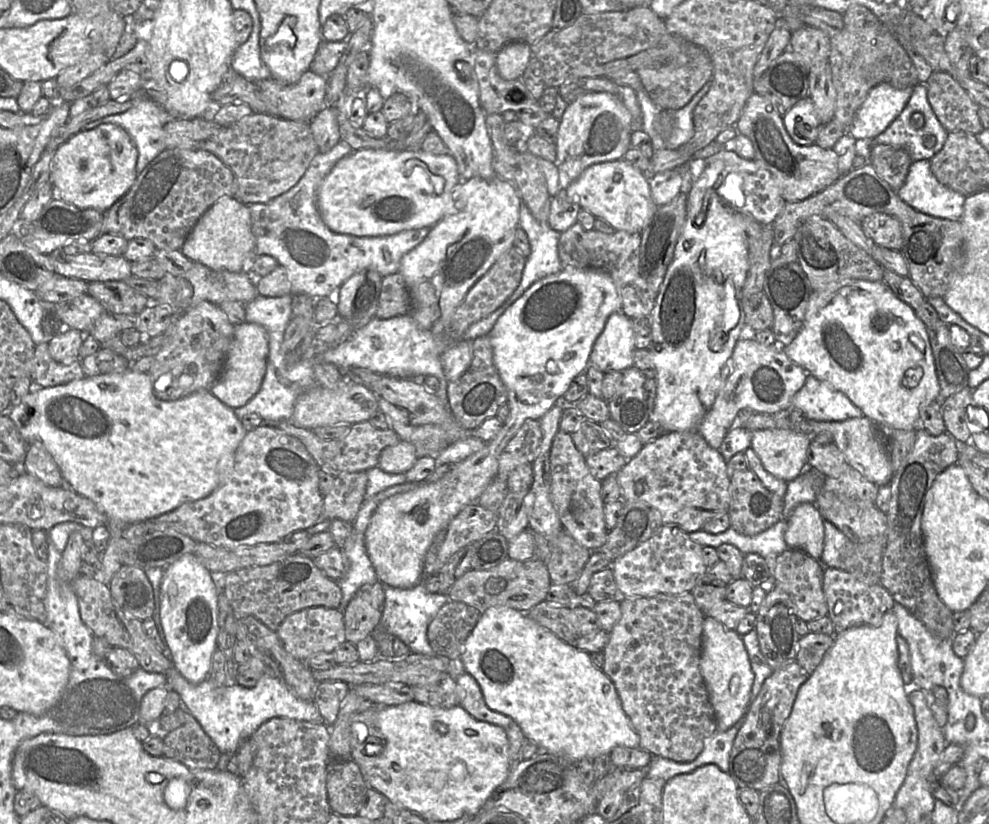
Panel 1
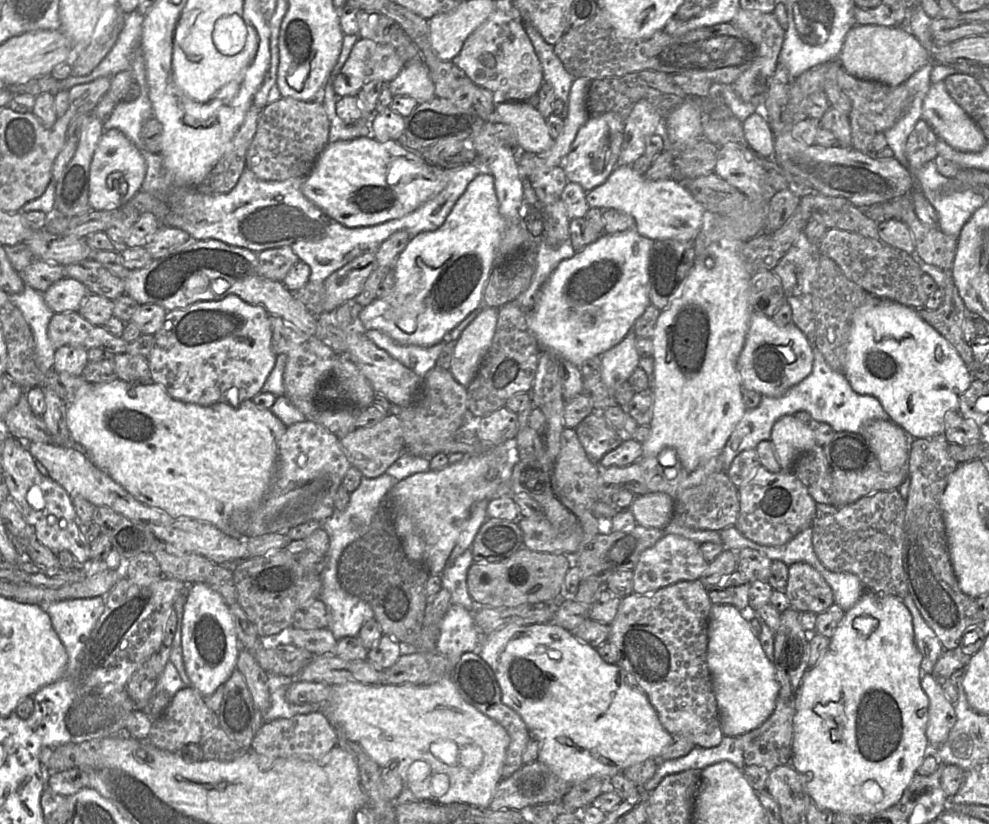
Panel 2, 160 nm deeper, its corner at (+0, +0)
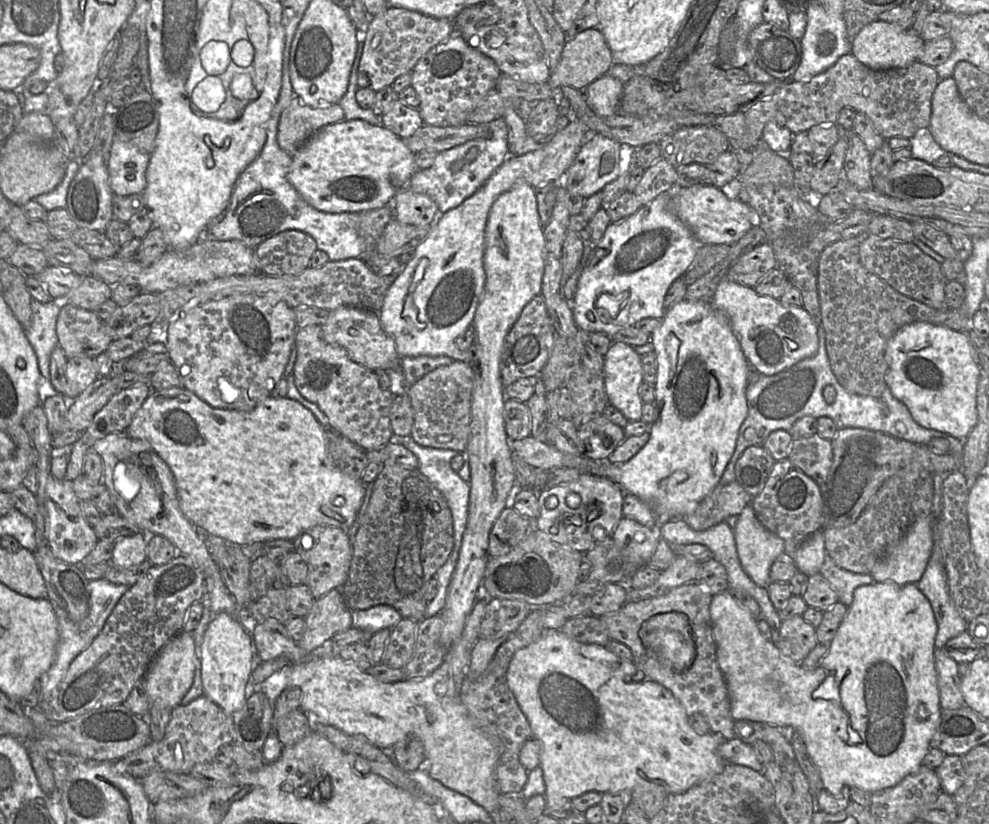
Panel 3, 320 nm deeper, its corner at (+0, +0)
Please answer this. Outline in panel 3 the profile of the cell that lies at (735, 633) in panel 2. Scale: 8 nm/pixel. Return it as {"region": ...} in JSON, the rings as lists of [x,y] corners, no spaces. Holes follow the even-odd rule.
{"region":[[[873,582],[869,585],[857,587],[847,613],[835,637],[828,645],[826,656],[818,667],[811,670],[806,670],[801,665],[787,660],[776,645],[765,639],[758,628],[756,619],[736,601],[730,590],[713,595],[710,603],[710,617],[716,644],[717,663],[726,682],[732,718],[735,722],[738,720],[750,720],[778,725],[782,728],[796,729],[804,741],[813,763],[819,769],[825,790],[837,795],[844,786],[848,786],[873,794],[895,786],[907,775],[916,772],[922,765],[922,761],[931,747],[932,738],[939,727],[941,708],[934,655],[937,622],[929,600],[916,584],[898,585],[894,582]]]}

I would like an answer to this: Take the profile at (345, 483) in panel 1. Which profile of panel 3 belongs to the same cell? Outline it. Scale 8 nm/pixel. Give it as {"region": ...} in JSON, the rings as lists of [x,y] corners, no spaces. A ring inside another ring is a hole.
{"region":[[[315,526],[296,537],[293,545],[294,551],[302,557],[307,565],[306,585],[316,600],[344,585],[352,558],[352,542],[345,530],[331,526]]]}

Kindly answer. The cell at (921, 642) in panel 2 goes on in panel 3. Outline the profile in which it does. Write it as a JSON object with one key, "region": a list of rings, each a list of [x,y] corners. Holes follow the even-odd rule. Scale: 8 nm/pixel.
{"region":[[[936,542],[927,568],[916,585],[929,600],[937,622],[935,647],[943,648],[950,639],[966,631],[969,622],[960,615],[950,597],[940,545]]]}

